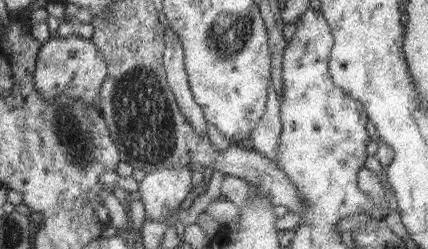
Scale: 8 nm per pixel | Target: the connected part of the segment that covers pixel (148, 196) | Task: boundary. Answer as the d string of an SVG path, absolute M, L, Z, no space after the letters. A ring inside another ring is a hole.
M189 165L145 174L138 191L145 207L145 218L159 221L182 206L183 200L192 192L191 174L193 170Z

